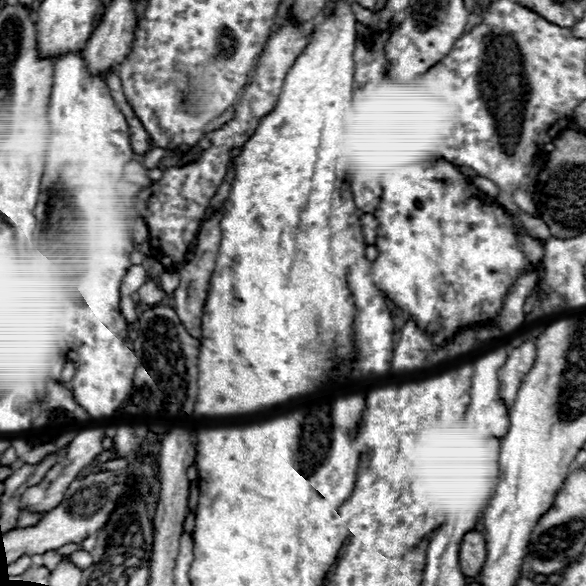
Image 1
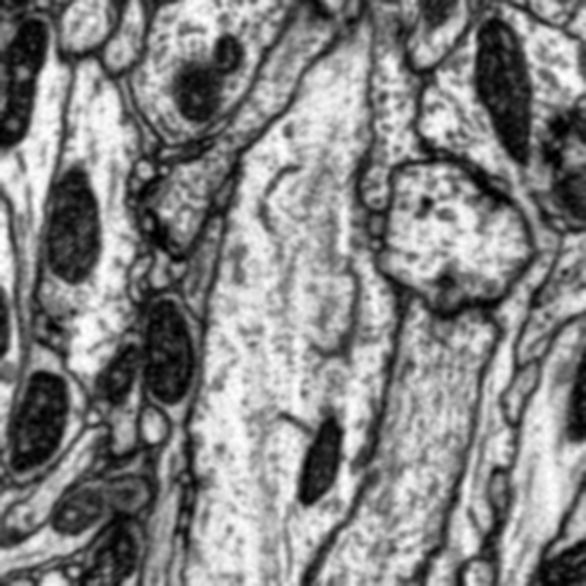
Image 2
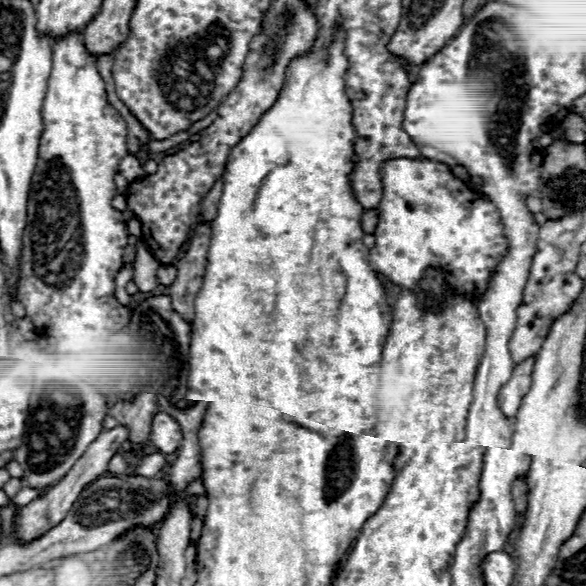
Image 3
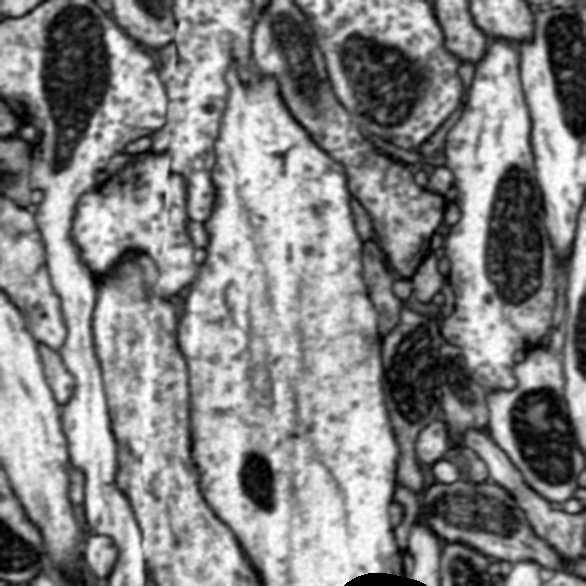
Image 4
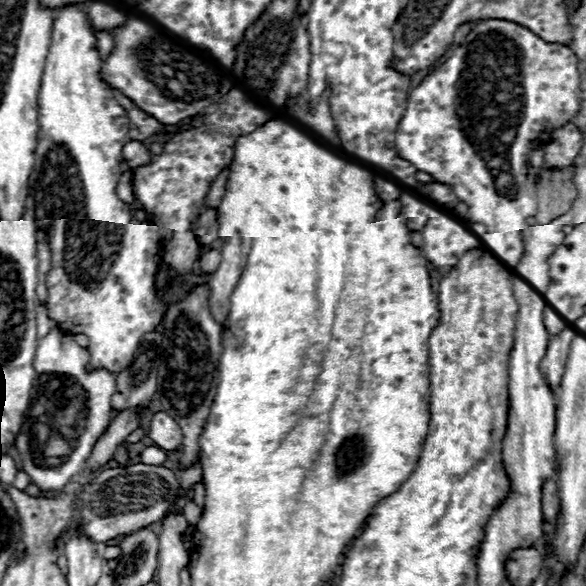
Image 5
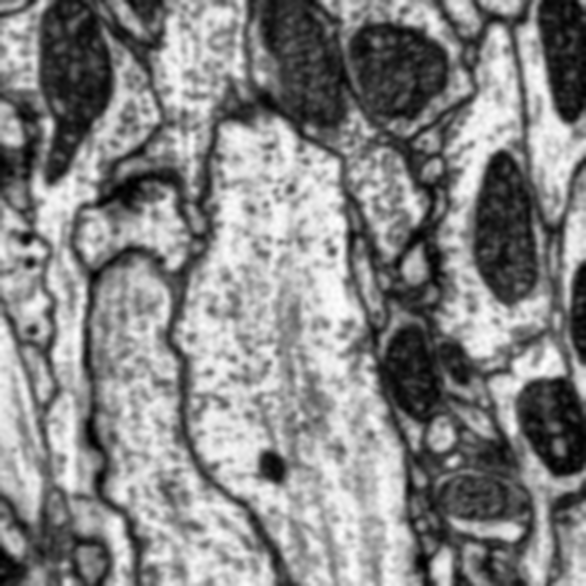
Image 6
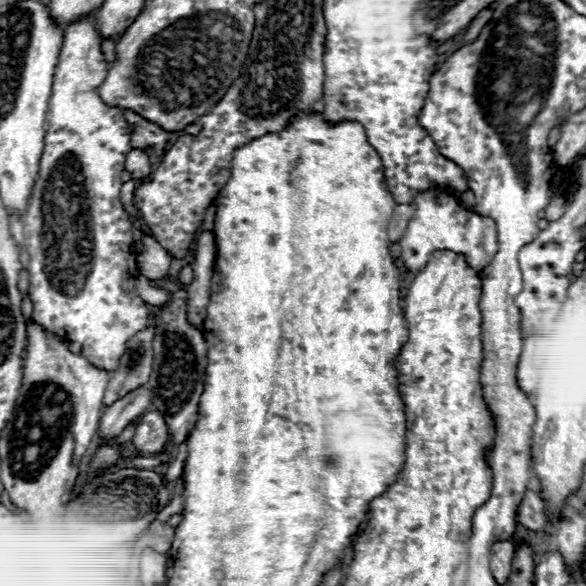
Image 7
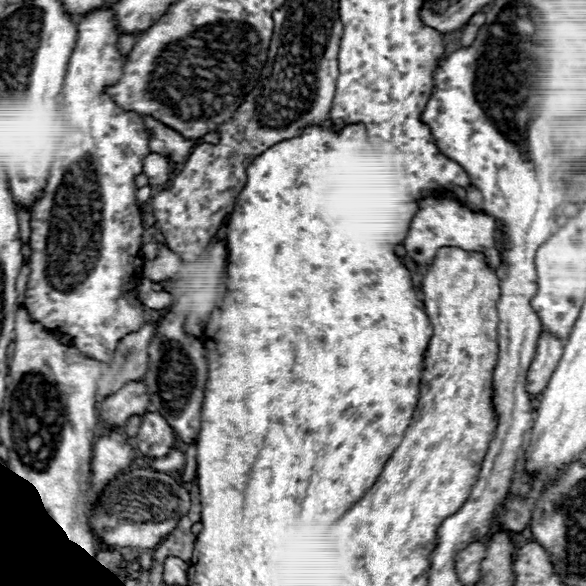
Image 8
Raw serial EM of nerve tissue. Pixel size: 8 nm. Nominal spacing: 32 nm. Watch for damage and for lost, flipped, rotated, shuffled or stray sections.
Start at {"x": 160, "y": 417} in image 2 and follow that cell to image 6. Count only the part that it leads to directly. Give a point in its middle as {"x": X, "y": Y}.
{"x": 442, "y": 436}

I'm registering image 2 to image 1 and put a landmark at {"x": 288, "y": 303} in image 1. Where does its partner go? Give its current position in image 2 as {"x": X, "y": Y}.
{"x": 292, "y": 286}

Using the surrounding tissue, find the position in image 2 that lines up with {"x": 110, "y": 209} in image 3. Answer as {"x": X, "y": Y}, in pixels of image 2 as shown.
{"x": 126, "y": 207}

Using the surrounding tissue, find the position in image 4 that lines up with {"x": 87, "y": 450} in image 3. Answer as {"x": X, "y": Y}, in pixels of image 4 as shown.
{"x": 510, "y": 459}

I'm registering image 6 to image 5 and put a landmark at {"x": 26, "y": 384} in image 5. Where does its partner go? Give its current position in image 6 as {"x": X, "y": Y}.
{"x": 578, "y": 391}

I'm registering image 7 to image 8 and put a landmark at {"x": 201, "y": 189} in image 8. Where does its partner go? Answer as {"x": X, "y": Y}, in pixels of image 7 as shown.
{"x": 183, "y": 182}

